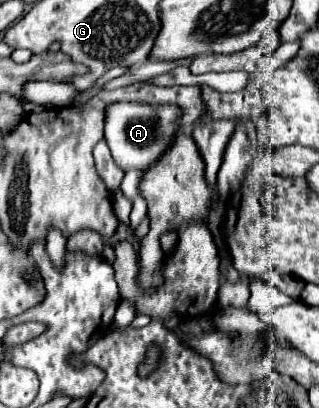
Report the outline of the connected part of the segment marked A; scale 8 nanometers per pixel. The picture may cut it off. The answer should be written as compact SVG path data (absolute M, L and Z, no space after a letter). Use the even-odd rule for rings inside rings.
M112 102L106 108L106 122L104 122L104 140L112 150L114 162L122 170L140 168L148 170L160 154L164 154L172 142L174 134L178 132L178 118L182 116L182 108L174 104L142 104L142 102Z

